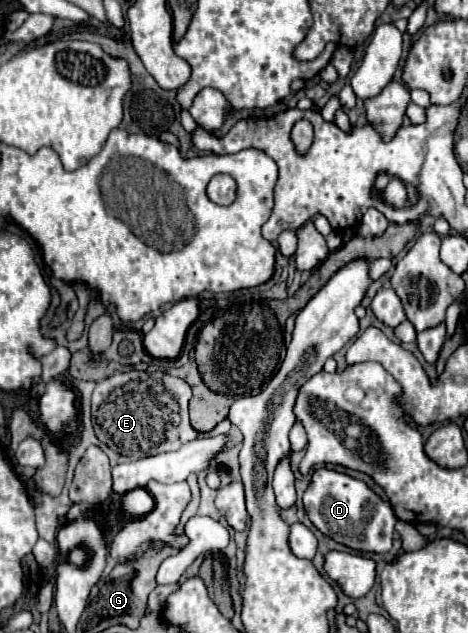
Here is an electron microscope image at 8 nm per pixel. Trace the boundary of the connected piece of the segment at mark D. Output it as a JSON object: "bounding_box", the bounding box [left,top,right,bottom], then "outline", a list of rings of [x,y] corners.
{"bounding_box":[303,466,397,554],"outline":[[[321,466],[313,472],[313,480],[303,494],[303,504],[309,520],[335,542],[371,554],[385,554],[391,550],[397,516],[391,504],[381,500],[373,490],[369,490],[365,482]]]}

